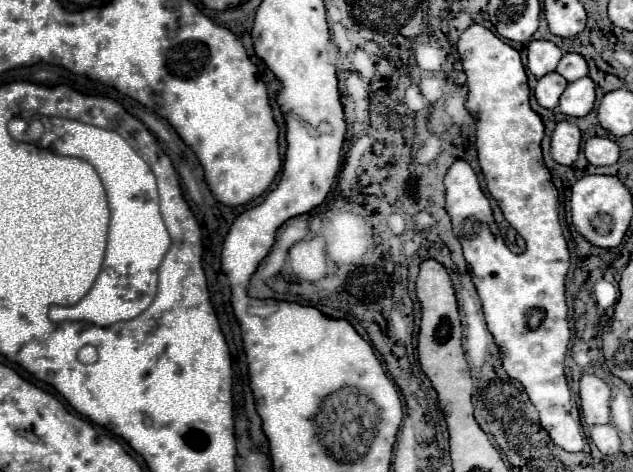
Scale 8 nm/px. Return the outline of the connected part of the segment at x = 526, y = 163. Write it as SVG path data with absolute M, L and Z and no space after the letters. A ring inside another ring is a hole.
M472 24L468 26L460 40L458 40L458 54L466 72L468 80L468 100L466 108L476 118L476 152L478 162L486 178L486 188L492 194L492 198L498 202L504 218L508 218L508 224L524 238L526 252L524 254L510 254L508 246L504 244L504 238L492 218L492 208L486 196L480 190L478 176L465 161L455 161L446 176L446 212L452 218L452 230L458 236L466 264L470 268L472 282L478 290L482 312L488 324L490 334L494 336L496 346L502 354L502 366L506 374L514 380L518 380L528 398L532 400L534 408L540 414L542 428L550 434L552 442L564 448L566 452L578 452L584 448L586 440L582 434L580 418L572 416L572 398L570 388L566 384L564 376L564 356L570 342L570 328L568 328L568 306L566 306L566 272L570 266L570 252L566 246L566 240L562 236L562 226L558 220L558 190L552 184L552 176L542 160L542 148L540 140L544 136L544 124L542 118L530 108L530 88L528 78L520 60L520 52L502 42L498 36L494 36L486 26ZM528 308L542 308L546 310L544 322L538 328L528 328L526 316Z

